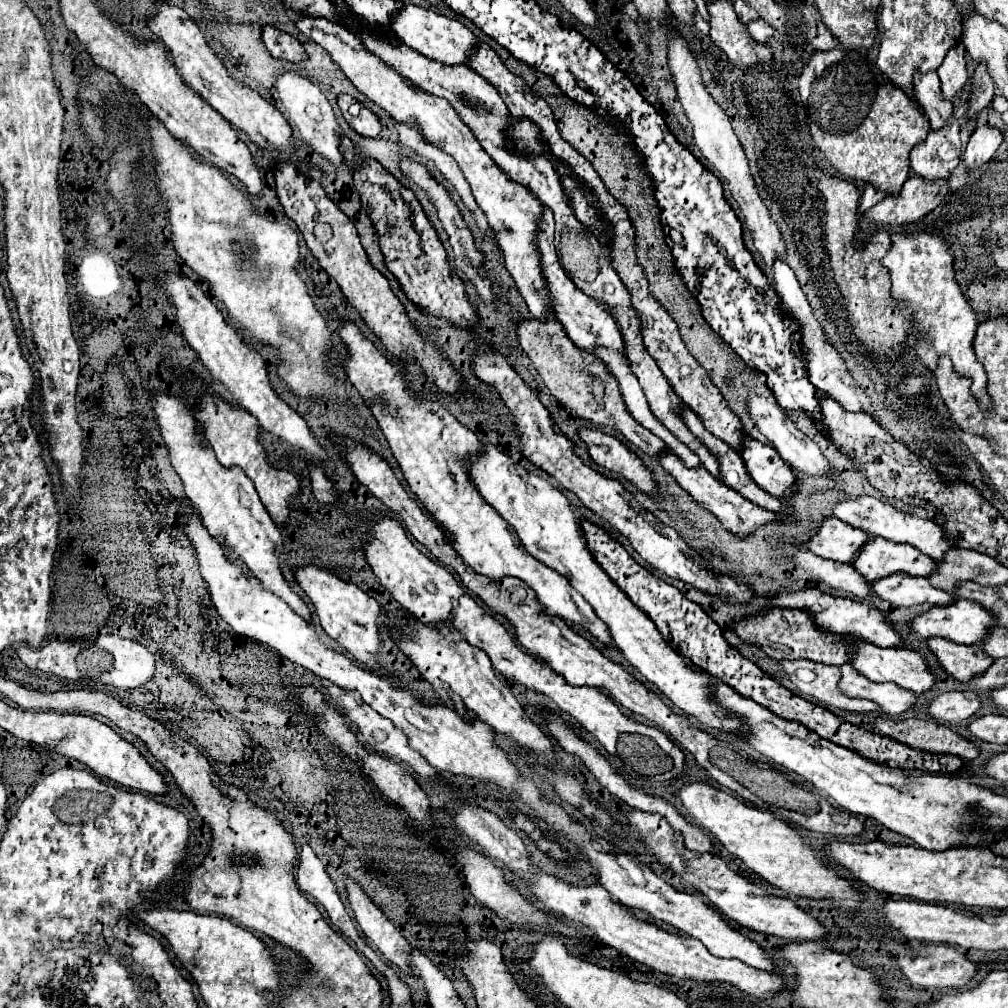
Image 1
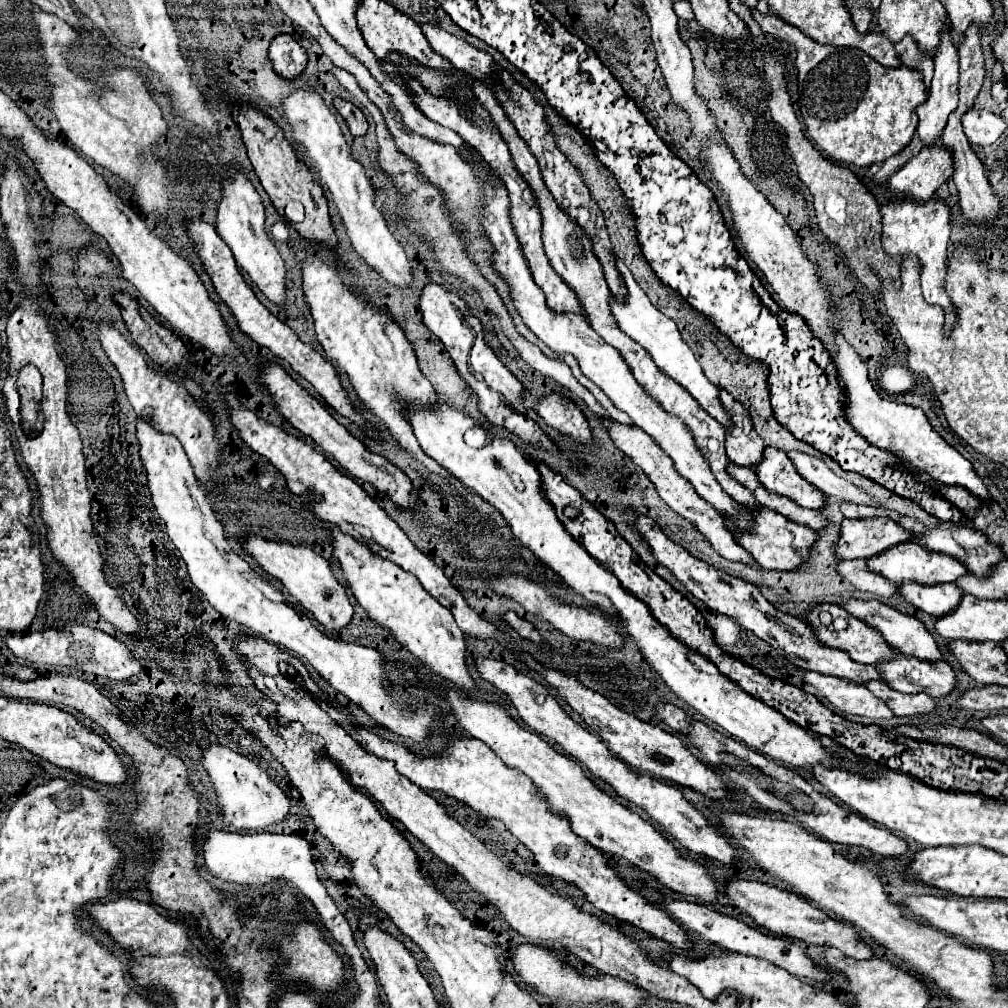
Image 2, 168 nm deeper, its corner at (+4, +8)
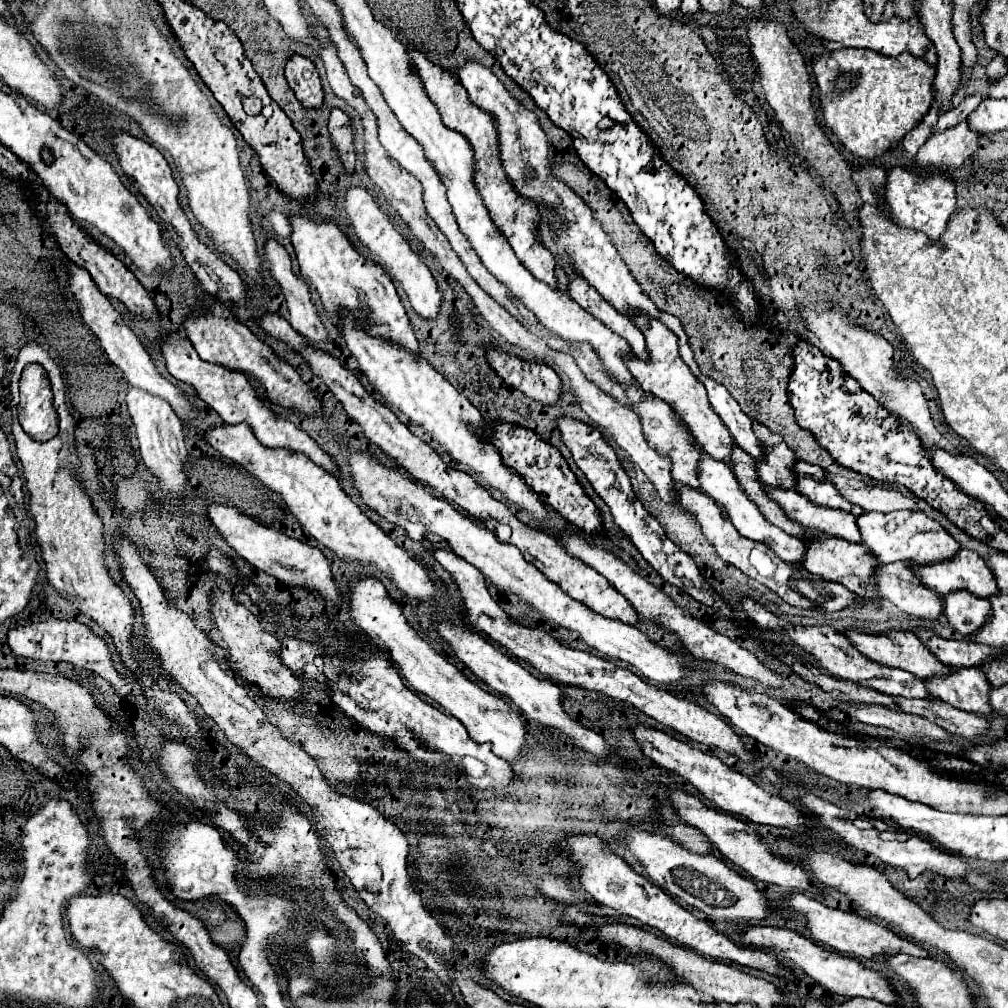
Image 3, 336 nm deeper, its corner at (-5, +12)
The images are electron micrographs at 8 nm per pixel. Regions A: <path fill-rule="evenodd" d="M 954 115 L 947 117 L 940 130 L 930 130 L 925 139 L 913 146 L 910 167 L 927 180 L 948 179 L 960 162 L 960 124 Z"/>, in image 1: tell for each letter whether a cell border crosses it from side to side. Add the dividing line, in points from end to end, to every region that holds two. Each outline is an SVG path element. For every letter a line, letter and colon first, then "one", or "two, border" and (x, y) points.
A: one

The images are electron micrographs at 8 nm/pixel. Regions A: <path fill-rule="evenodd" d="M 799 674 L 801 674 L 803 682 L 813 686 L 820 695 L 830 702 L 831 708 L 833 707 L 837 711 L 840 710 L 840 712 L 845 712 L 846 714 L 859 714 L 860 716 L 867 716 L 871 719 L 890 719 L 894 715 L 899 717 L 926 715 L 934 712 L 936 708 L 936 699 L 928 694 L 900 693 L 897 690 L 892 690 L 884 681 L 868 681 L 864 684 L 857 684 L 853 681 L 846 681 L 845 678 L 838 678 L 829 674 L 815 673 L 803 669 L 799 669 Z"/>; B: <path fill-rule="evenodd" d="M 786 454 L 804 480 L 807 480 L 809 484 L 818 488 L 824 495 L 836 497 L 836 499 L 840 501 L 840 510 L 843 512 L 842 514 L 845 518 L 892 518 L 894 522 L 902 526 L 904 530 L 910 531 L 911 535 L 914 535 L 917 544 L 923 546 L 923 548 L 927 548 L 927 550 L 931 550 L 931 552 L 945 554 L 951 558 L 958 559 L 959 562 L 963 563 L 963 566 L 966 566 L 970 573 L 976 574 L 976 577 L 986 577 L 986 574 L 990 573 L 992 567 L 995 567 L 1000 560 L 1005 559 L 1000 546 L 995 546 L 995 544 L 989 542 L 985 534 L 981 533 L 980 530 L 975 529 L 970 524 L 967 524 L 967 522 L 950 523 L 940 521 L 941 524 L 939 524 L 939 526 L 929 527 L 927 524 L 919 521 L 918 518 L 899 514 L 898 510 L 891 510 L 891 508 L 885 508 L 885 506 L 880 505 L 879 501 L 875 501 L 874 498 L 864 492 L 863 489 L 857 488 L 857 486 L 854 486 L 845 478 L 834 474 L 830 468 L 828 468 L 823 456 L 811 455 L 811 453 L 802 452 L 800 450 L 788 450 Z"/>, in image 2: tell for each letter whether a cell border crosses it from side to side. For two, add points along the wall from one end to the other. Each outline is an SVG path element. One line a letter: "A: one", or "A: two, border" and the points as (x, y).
A: two, border (863, 685), (879, 698), (894, 714)
B: two, border (840, 501), (860, 503), (880, 505)

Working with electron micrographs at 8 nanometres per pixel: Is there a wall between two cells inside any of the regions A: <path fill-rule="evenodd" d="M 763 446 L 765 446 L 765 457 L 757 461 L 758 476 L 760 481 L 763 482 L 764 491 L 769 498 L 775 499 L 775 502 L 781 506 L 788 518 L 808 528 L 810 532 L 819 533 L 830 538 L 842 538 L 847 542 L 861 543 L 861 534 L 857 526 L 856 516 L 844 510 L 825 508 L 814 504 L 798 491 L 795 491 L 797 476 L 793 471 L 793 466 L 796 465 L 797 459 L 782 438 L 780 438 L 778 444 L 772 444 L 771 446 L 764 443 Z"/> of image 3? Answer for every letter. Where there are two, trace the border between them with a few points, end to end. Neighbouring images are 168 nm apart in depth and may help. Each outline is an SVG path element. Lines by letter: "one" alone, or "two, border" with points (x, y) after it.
A: two, border (763, 485), (779, 487), (794, 490)

